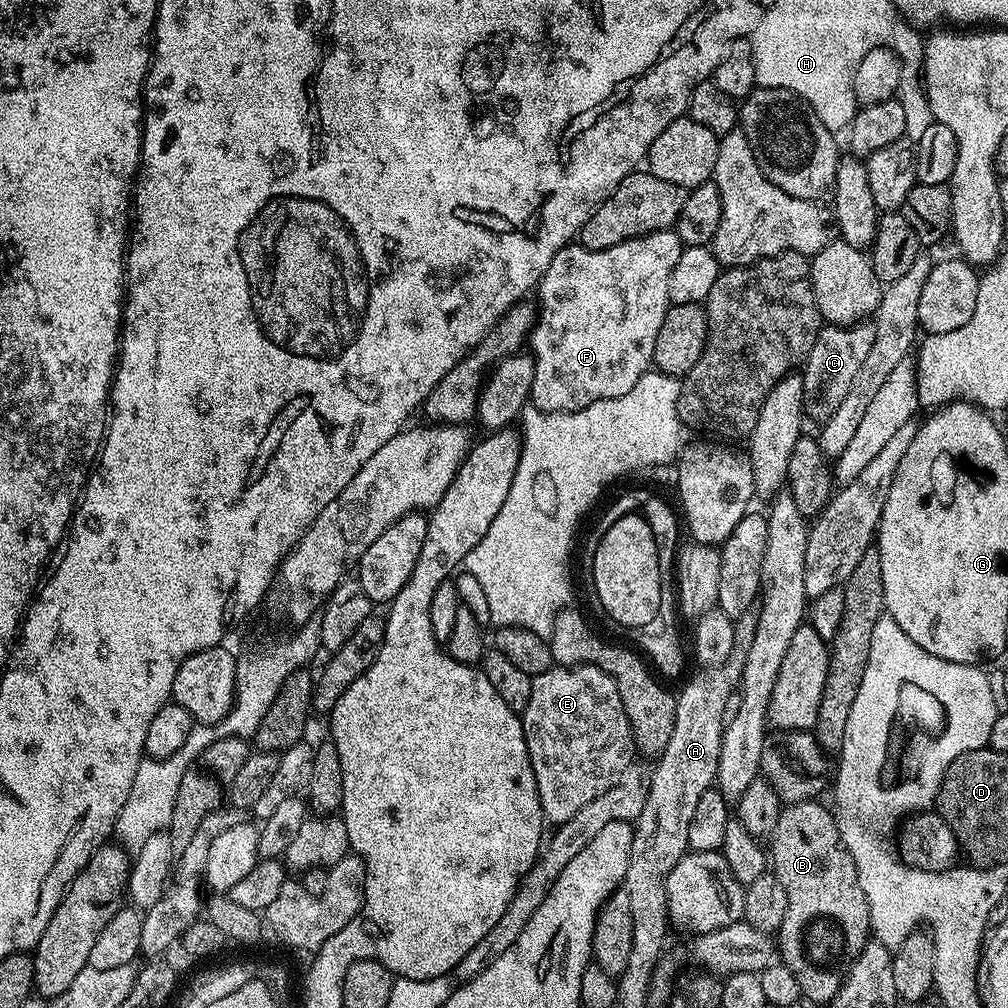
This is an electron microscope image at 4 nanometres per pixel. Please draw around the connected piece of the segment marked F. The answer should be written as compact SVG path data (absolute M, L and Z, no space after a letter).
M675 231L651 232L645 236L639 236L633 240L622 242L618 246L610 246L606 250L590 250L579 242L566 244L558 254L554 254L554 262L546 270L546 274L540 280L538 293L538 319L530 337L530 355L534 362L534 386L530 397L531 407L543 412L577 412L586 406L590 406L599 400L618 398L627 394L636 383L653 367L652 355L654 354L654 342L658 342L658 330L662 330L662 318L666 318L670 301L668 299L668 283L674 266L678 266L678 258L682 251L680 240Z

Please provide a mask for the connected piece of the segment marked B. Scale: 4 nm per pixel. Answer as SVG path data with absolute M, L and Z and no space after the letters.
M815 799L797 804L784 804L780 810L778 826L770 837L770 868L775 872L782 890L786 890L786 918L778 933L778 956L790 966L794 978L798 978L801 997L812 1004L826 1006L844 985L849 964L859 956L870 939L868 903L858 882L858 870L851 854L840 840L835 815L828 812Z

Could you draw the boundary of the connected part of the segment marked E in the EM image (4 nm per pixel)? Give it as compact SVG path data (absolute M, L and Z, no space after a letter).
M578 664L572 667L553 666L546 669L542 674L533 676L530 702L526 702L526 710L522 714L522 723L524 725L526 746L530 754L530 762L534 770L534 778L538 786L538 798L544 811L544 819L549 825L559 826L570 822L570 818L574 818L574 814L578 814L578 810L582 810L582 806L586 806L586 802L594 802L594 798L598 798L598 794L606 794L606 790L610 790L610 786L617 784L622 778L622 774L633 767L634 745L632 742L632 727L626 718L626 710L622 706L622 698L618 698L618 686L612 676L609 676L607 672L603 672L602 669L596 668L592 664Z

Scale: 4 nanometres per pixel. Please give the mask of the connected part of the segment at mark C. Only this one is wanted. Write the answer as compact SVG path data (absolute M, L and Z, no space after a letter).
M861 322L841 326L828 324L821 327L818 338L804 359L802 365L802 390L804 391L804 415L809 421L823 422L829 420L838 410L838 405L846 399L854 378L866 354L870 354L870 346L874 346L875 323Z

